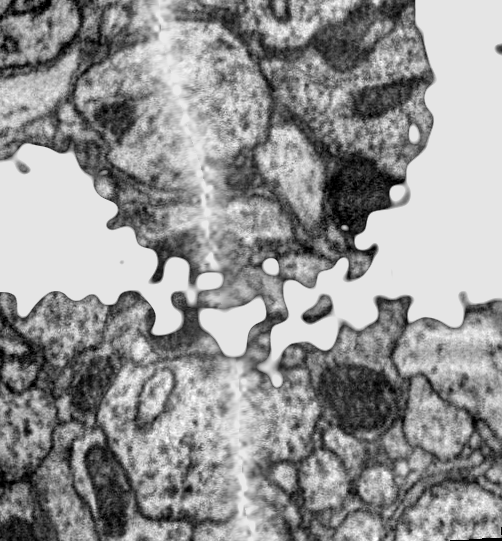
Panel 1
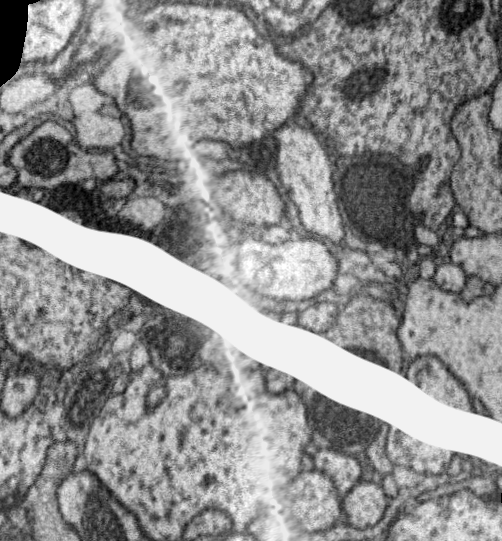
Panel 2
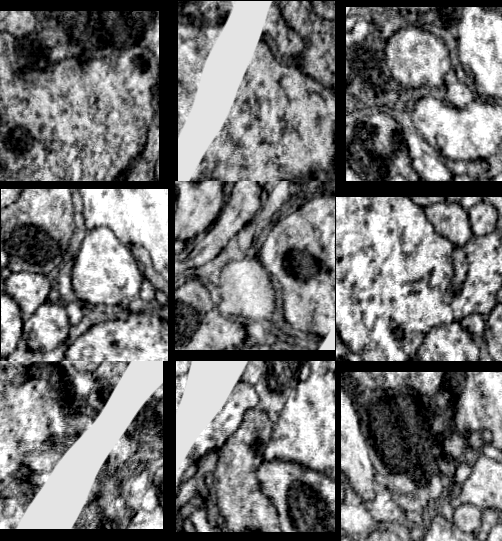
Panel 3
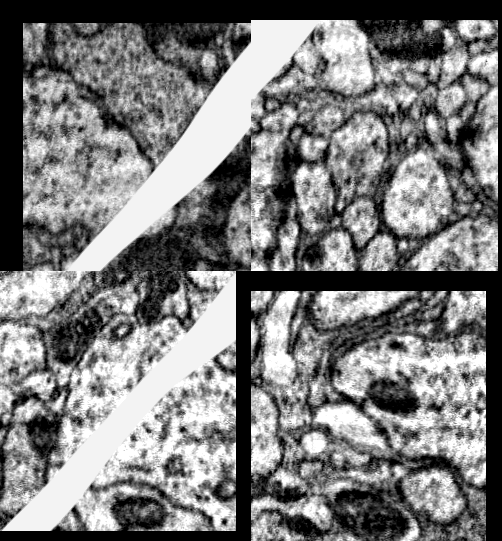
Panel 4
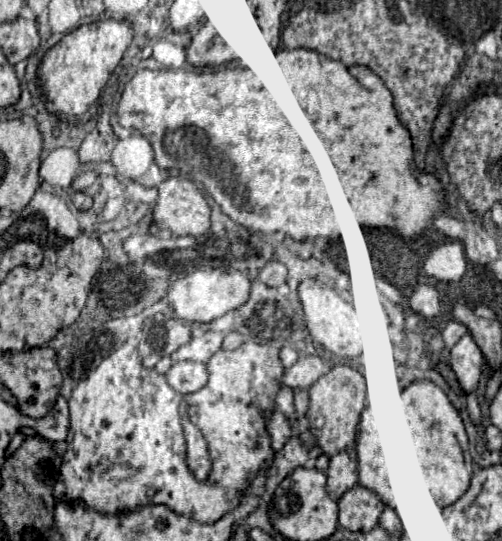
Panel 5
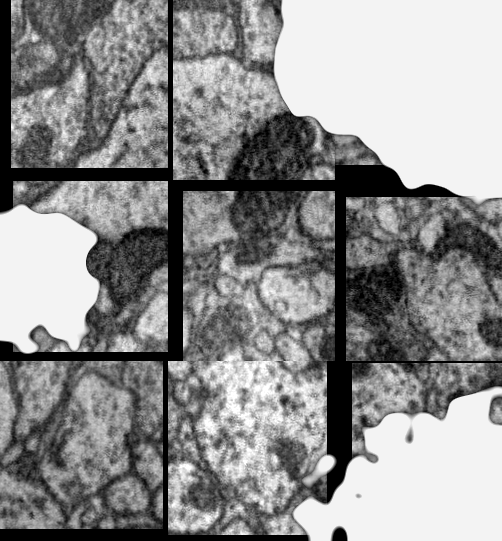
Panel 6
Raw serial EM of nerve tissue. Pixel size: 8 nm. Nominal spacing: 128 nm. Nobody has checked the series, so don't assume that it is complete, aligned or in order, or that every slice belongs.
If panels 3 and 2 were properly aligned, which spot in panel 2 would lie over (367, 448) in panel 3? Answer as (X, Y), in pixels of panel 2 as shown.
(346, 222)

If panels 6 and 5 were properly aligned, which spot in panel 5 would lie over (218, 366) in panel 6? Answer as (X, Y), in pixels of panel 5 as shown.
(261, 378)

